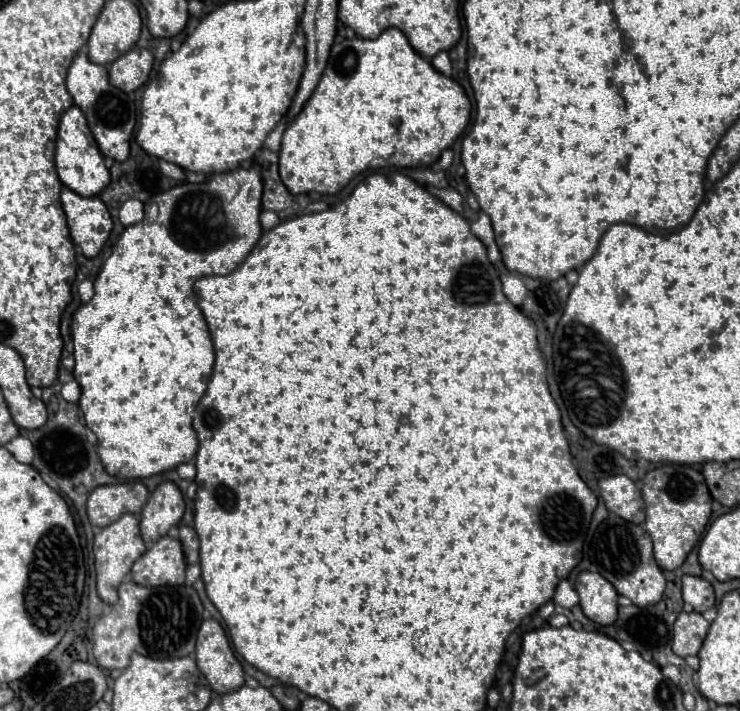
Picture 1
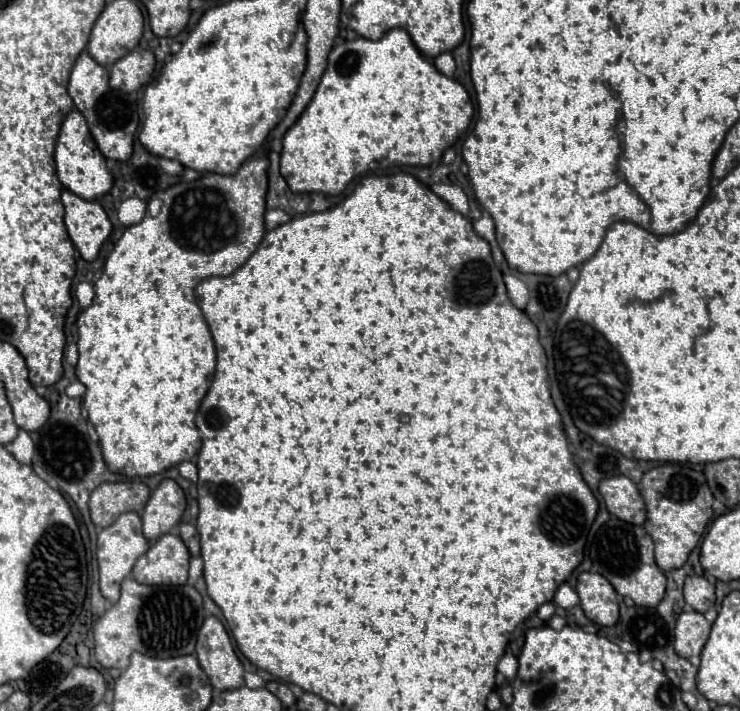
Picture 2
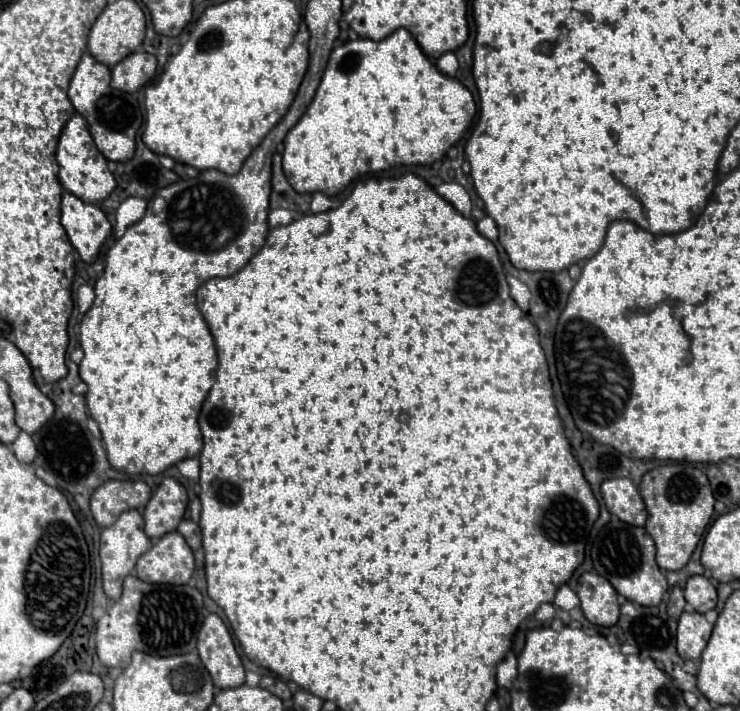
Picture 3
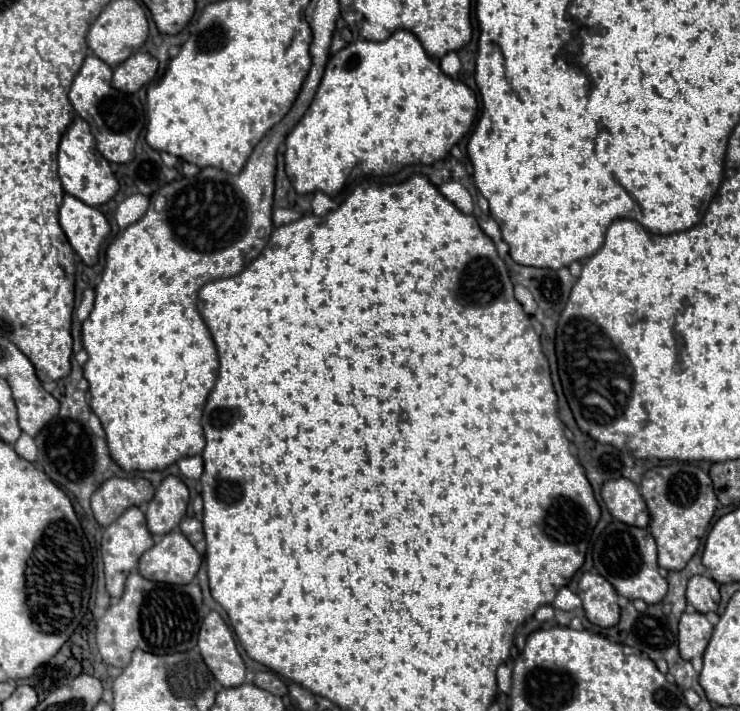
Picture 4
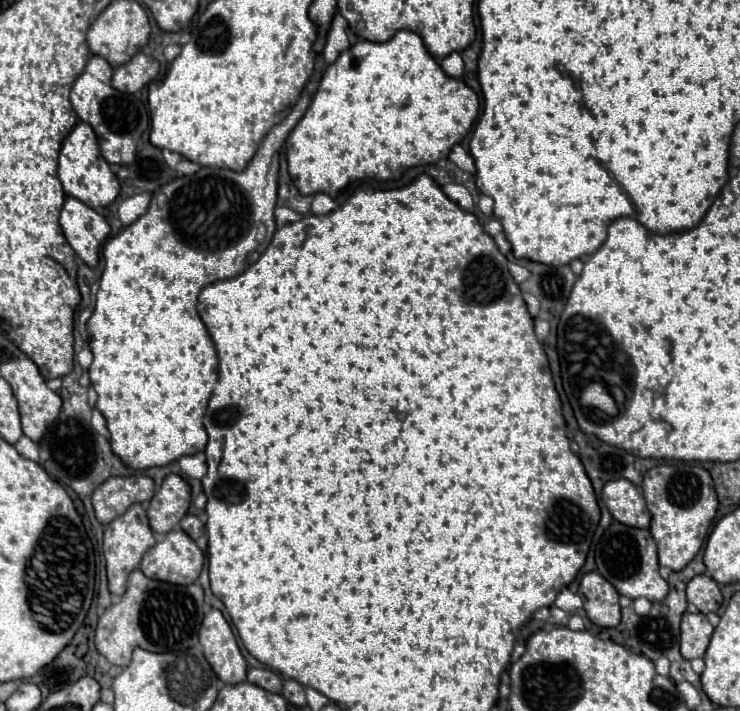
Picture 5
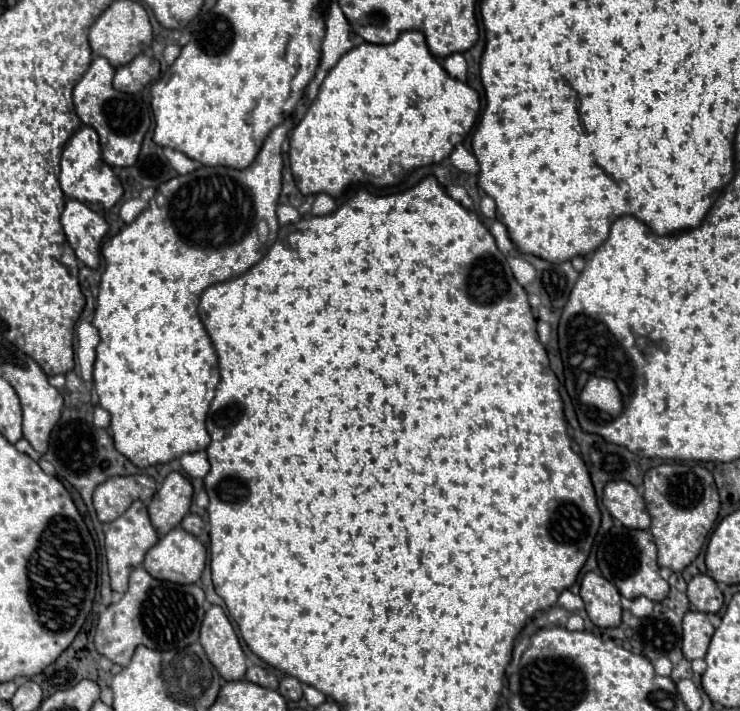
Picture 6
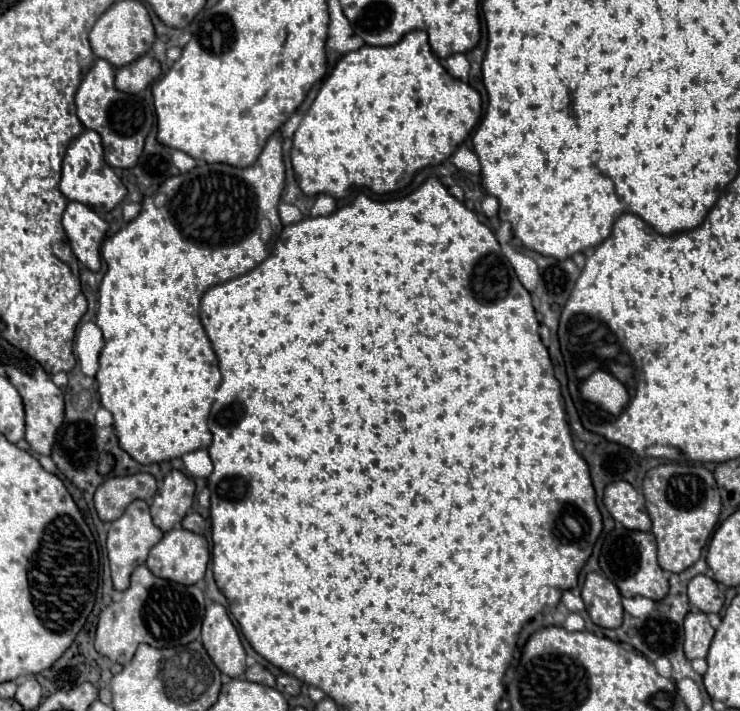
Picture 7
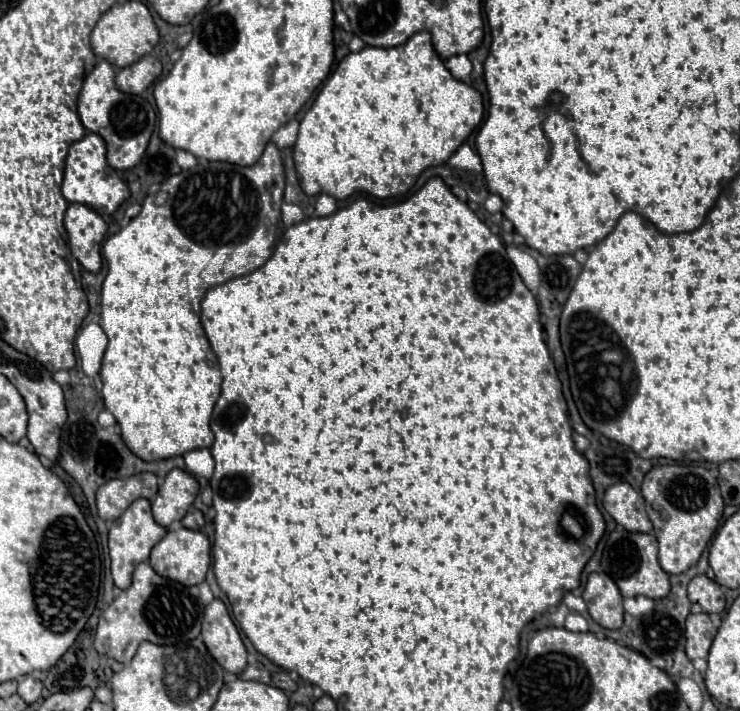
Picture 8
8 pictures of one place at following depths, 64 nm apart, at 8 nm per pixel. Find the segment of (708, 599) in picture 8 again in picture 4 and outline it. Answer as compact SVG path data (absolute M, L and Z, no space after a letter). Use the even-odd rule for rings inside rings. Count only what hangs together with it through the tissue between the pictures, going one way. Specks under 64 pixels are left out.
M692 576L688 580L686 600L688 600L688 604L692 604L702 614L716 610L718 602L720 602L718 584L708 576Z

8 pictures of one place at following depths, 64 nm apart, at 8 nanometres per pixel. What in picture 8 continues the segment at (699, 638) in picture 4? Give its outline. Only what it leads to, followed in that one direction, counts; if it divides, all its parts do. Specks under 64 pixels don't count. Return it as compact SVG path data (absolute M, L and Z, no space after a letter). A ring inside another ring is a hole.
M690 614L686 618L686 656L690 660L706 658L714 636L716 628L712 626L708 614Z

